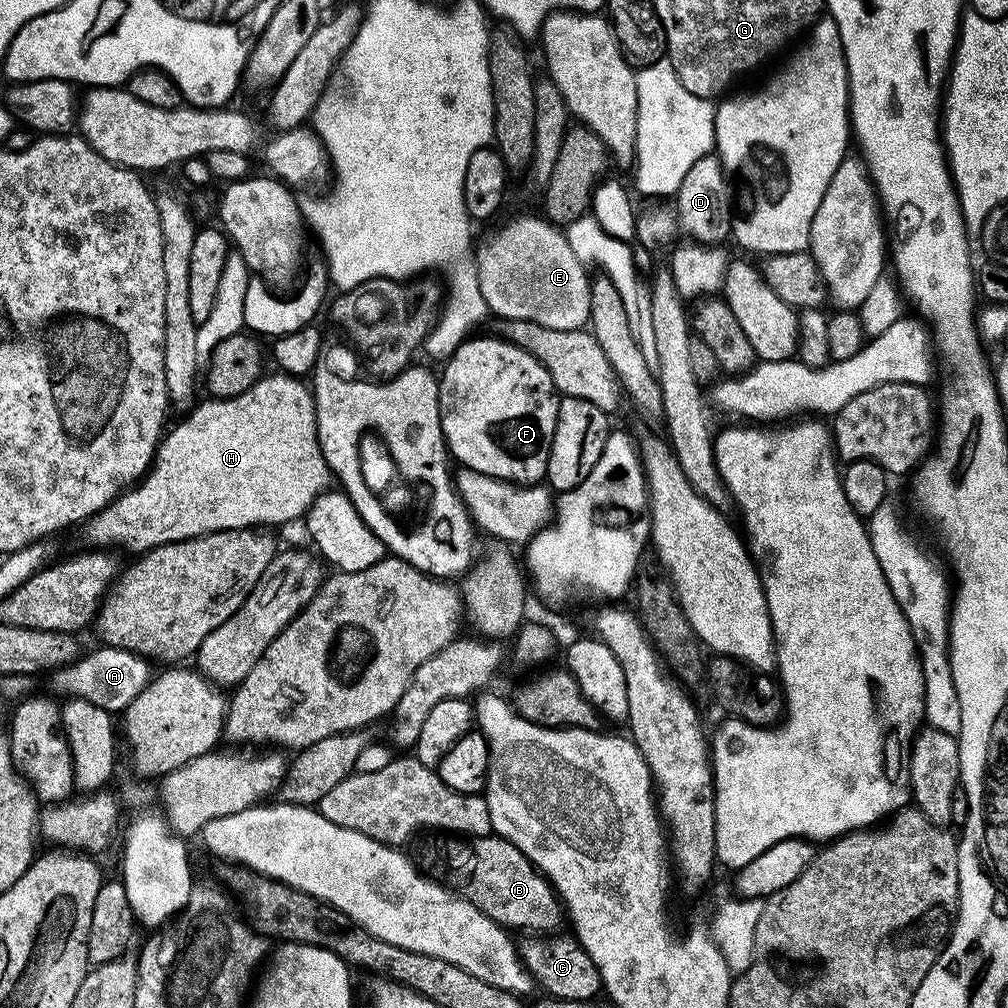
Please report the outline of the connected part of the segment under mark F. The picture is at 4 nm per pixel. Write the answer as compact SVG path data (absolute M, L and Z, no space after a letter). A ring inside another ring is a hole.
M499 335L492 336L476 336L467 338L461 342L454 350L454 354L447 357L443 361L444 373L439 373L440 381L440 416L441 430L444 432L444 443L447 451L450 453L451 459L457 465L474 470L483 476L489 476L495 480L508 480L511 484L535 484L543 481L548 474L548 455L550 454L550 446L552 445L552 435L554 434L554 426L556 425L556 415L558 414L558 406L560 401L554 382L550 378L550 374L546 370L546 366L542 366L542 362L538 362L526 350L522 350L517 344L510 343L509 340L501 338Z

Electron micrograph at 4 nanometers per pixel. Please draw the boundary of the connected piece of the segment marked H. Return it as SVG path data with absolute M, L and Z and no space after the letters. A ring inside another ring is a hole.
M287 374L265 375L257 380L250 390L238 394L232 398L218 400L215 398L204 398L204 401L177 426L173 432L165 431L162 439L156 445L156 455L152 457L151 465L142 479L135 486L119 493L112 503L97 512L91 520L83 525L84 536L89 540L91 547L96 550L117 550L125 548L132 554L143 554L163 544L173 544L179 540L189 540L195 536L205 536L211 532L225 532L235 528L250 528L253 526L268 526L264 524L284 524L287 520L296 520L307 513L308 508L329 487L330 469L324 462L323 455L314 452L314 396L308 393L303 379Z

